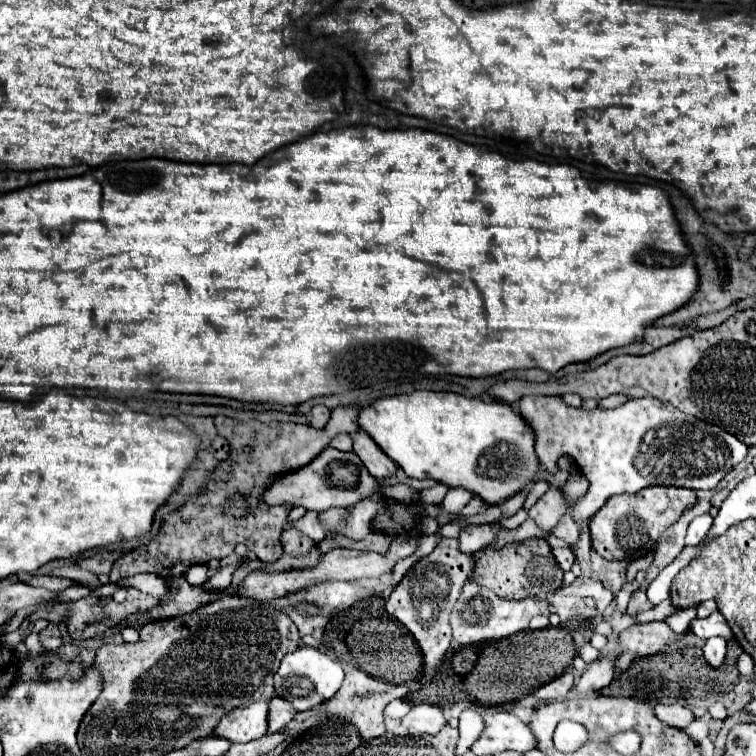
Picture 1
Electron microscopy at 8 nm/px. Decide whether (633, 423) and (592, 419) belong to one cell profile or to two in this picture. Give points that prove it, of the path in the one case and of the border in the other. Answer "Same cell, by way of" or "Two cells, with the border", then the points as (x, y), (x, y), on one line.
Same cell, by way of (613, 420)

